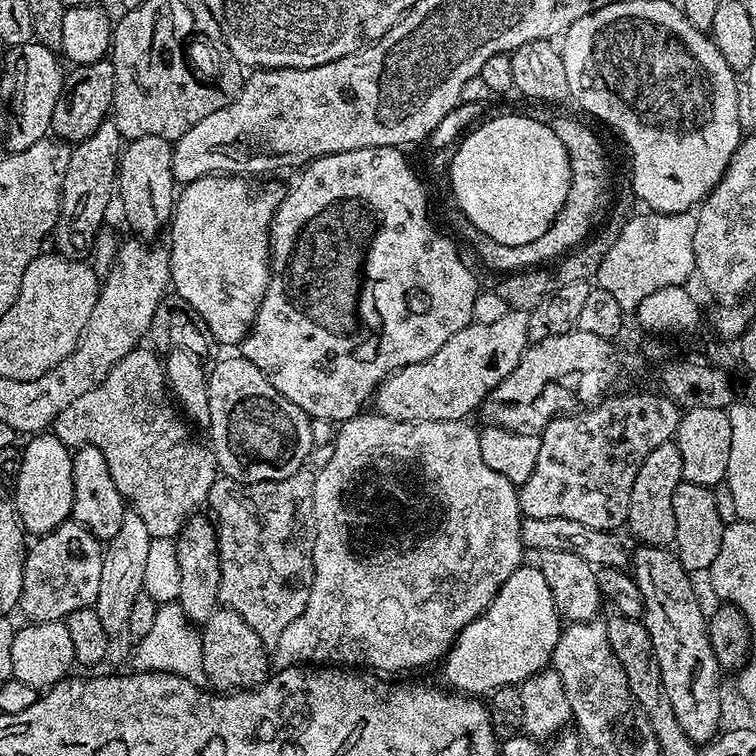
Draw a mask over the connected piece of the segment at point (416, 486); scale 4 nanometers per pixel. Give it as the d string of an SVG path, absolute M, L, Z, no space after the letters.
M361 414L343 421L339 425L340 428L336 432L336 441L332 444L332 453L328 456L328 461L317 471L314 476L314 518L316 519L316 536L312 539L312 587L310 588L310 602L306 602L306 610L302 614L298 614L298 618L294 618L294 622L290 622L290 626L286 626L286 630L282 630L282 638L278 638L278 642L271 645L270 648L270 664L273 669L295 668L297 666L359 666L364 670L375 670L380 672L404 672L407 668L420 668L423 664L428 664L431 660L443 657L451 648L452 643L456 641L456 635L466 626L470 626L470 622L474 622L474 618L478 618L490 606L490 602L498 594L498 590L502 586L502 582L506 582L506 578L510 578L510 574L514 574L514 570L519 568L525 559L526 549L522 538L520 537L520 522L522 515L520 513L519 496L517 485L511 484L506 478L502 478L502 474L495 473L490 470L490 466L486 466L486 462L482 462L482 446L480 445L480 432L472 429L468 425L467 419L463 420L391 420L379 414Z

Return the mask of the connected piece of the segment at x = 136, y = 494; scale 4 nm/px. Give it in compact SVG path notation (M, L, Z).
M137 346L133 352L126 354L126 358L122 358L122 362L118 362L114 366L114 370L110 370L110 374L106 374L103 382L98 386L94 386L94 390L86 390L86 394L82 394L82 398L74 398L74 402L70 402L70 406L66 406L66 410L62 410L62 414L58 414L58 418L52 423L51 431L70 450L83 448L85 444L93 444L95 448L102 450L102 458L106 458L106 466L110 466L110 478L114 478L114 486L118 486L118 490L130 505L131 511L136 512L138 518L142 518L142 522L146 522L146 530L150 530L153 538L170 540L180 535L180 531L184 529L184 523L190 517L197 515L199 508L196 507L199 504L203 505L207 501L210 486L216 481L218 475L218 465L215 456L212 454L211 447L205 441L203 444L202 441L195 440L192 437L191 430L187 428L189 425L186 423L185 417L178 411L177 405L170 395L168 377L164 375L165 361L161 357L159 360L150 349L144 347Z

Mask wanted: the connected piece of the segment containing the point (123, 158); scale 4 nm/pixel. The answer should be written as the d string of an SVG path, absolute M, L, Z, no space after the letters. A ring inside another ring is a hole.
M147 136L127 141L120 153L118 173L118 204L124 207L124 220L135 235L145 242L169 227L172 209L176 207L178 185L172 169L173 141L157 136Z

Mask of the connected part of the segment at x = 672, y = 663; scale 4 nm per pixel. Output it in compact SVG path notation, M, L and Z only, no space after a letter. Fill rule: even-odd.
M640 546L637 549L637 552L633 551L630 556L630 575L642 594L644 603L642 619L652 639L654 658L658 658L658 670L662 674L662 686L666 690L666 698L670 698L674 718L678 718L682 730L686 730L686 738L690 738L697 746L703 746L708 741L716 739L722 728L720 725L722 669L708 637L708 616L700 605L699 598L696 597L696 588L692 585L693 577L682 566L682 562L671 547Z

